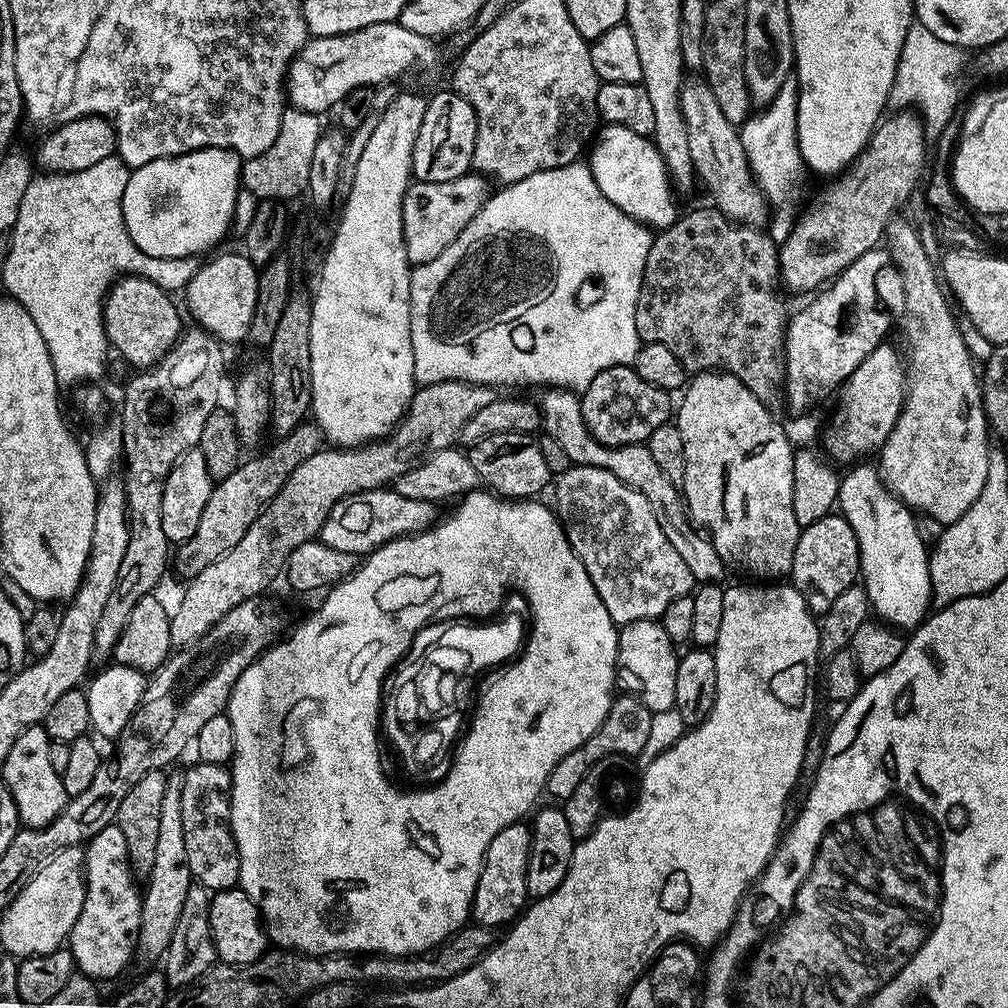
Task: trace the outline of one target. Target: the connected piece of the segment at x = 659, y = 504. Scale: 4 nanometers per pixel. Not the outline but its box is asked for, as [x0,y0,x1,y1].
[538,388,726,584]

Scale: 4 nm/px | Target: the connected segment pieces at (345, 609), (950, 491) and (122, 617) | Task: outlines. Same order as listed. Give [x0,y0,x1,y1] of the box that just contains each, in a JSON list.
[[226,490,618,958],[876,218,990,526],[92,326,224,661]]

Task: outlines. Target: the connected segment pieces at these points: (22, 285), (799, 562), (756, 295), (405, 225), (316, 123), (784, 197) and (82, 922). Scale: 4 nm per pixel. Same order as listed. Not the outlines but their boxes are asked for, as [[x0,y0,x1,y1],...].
[[2,154,198,386],[790,514,859,614],[634,206,790,406],[402,174,490,265],[241,107,322,202],[739,79,806,209],[66,822,142,982]]

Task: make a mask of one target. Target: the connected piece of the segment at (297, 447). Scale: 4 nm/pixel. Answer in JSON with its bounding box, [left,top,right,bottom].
[174,422,322,578]

